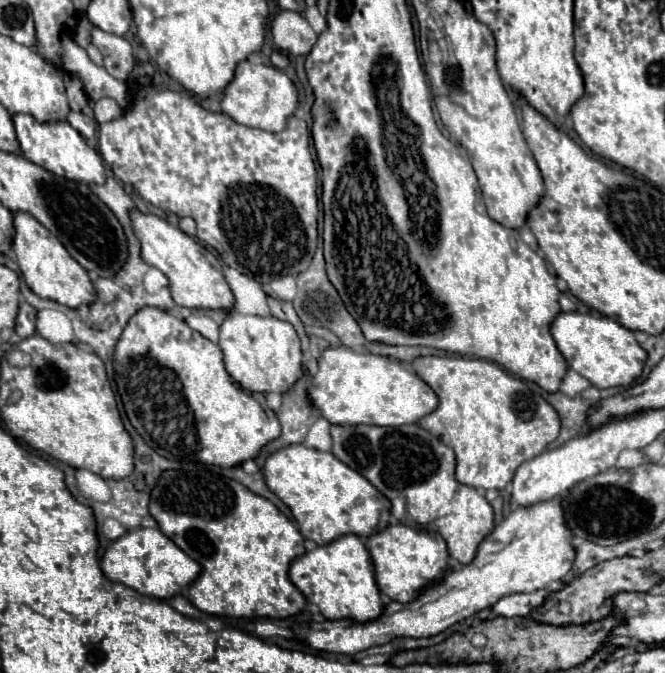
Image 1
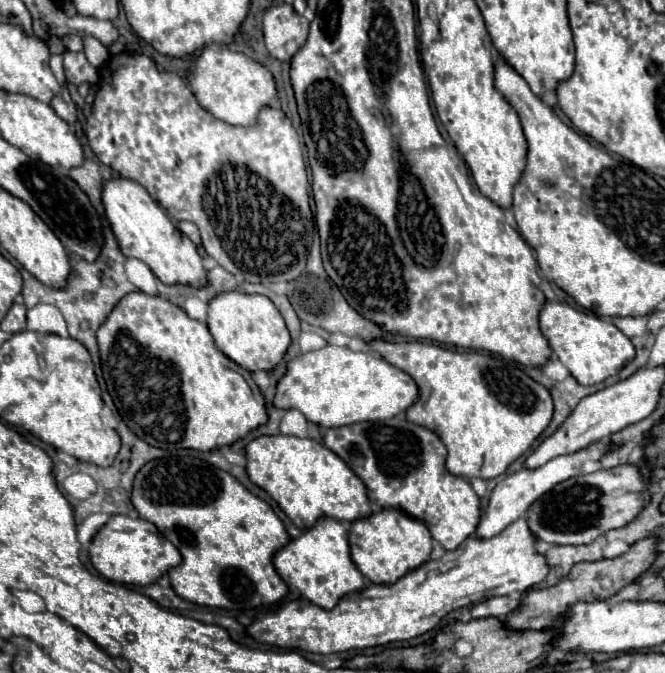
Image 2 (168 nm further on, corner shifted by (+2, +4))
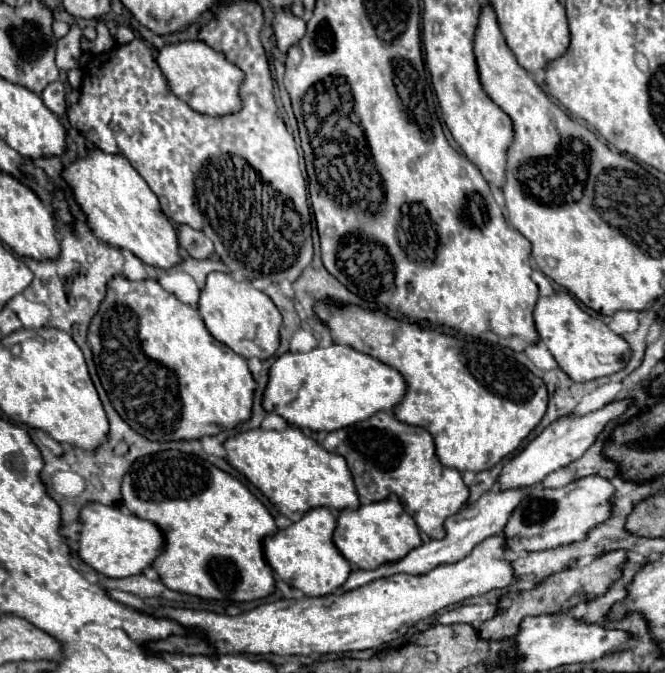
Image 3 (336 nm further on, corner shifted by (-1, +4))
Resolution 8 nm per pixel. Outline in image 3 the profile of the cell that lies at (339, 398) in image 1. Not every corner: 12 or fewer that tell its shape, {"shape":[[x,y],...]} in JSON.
{"shape":[[351,346],[281,354],[265,412],[331,432],[393,410],[403,376]]}

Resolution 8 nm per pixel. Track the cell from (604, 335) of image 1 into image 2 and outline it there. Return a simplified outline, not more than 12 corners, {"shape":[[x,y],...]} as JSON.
{"shape":[[546,302],[540,330],[580,384],[636,354],[612,320]]}

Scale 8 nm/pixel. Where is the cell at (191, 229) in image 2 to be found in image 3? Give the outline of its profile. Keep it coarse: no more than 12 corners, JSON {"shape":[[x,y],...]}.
{"shape":[[179,228],[179,246],[195,260],[213,254],[213,242],[201,230]]}

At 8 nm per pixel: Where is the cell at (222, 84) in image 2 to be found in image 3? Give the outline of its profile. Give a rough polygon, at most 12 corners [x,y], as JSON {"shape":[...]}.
{"shape":[[203,42],[159,48],[169,90],[193,110],[241,108],[243,72]]}

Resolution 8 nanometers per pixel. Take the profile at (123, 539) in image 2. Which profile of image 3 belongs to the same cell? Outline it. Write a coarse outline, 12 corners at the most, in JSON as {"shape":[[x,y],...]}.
{"shape":[[81,508],[79,558],[103,576],[141,574],[163,550],[153,522]]}

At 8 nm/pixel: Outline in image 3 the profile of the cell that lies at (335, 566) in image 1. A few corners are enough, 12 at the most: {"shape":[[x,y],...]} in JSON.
{"shape":[[313,508],[263,540],[267,564],[307,596],[351,574],[335,516]]}

